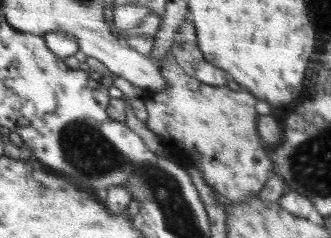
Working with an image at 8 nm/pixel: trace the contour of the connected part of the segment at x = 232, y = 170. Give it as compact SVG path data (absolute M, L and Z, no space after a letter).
M170 53L160 64L168 79L168 88L156 92L152 101L146 101L146 105L149 111L148 125L163 138L164 155L186 169L200 169L206 181L231 202L243 203L248 197L258 194L271 176L271 161L267 157L267 145L261 141L262 136L257 135L255 95L244 89L234 91L228 86L209 85L187 73Z

